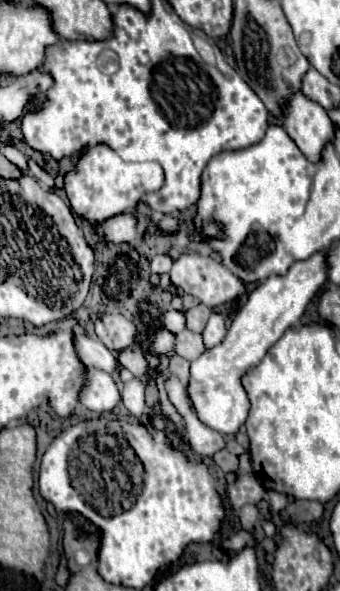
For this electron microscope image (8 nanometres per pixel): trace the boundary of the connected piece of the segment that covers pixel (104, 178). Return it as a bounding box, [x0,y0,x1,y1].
[64,144,164,222]

